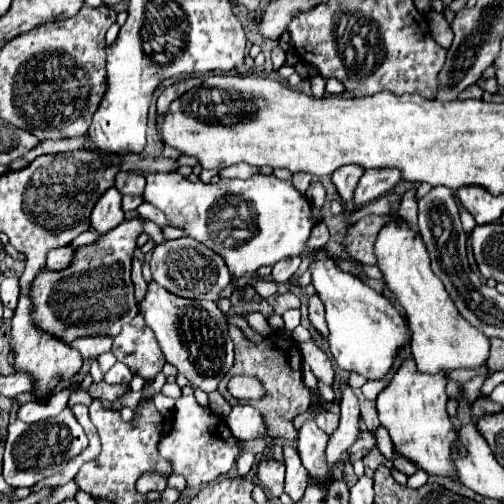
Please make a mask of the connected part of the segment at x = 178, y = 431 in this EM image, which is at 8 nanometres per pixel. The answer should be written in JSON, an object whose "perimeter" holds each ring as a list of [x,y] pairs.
{"perimeter":[[[181,395],[177,401],[175,401],[175,415],[173,415],[173,425],[171,425],[171,431],[159,441],[159,455],[167,461],[171,461],[173,465],[173,473],[181,475],[187,479],[187,489],[193,489],[193,487],[201,487],[201,485],[207,485],[215,479],[219,479],[221,475],[227,475],[229,469],[233,467],[233,463],[237,461],[237,457],[241,455],[243,451],[243,445],[245,441],[237,439],[229,427],[225,425],[225,421],[219,417],[219,415],[213,415],[213,411],[209,407],[201,407],[193,395]]]}

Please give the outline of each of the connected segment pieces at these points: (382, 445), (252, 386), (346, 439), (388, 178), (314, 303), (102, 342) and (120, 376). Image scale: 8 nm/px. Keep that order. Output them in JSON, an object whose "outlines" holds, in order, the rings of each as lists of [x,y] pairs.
{"outlines":[[[[377,427],[373,433],[375,433],[375,439],[377,439],[379,451],[381,451],[387,459],[393,459],[393,445],[391,445],[391,439],[387,437],[387,431],[383,431],[381,427]]],[[[231,377],[227,389],[237,399],[257,399],[263,395],[263,387],[253,377]]],[[[349,387],[343,389],[343,399],[341,399],[339,407],[341,407],[341,423],[339,423],[339,429],[333,435],[329,435],[329,443],[325,449],[329,475],[333,473],[341,455],[347,453],[359,437],[359,419],[361,419],[359,403],[357,403],[357,397],[353,395],[353,391],[349,391]]],[[[385,167],[385,169],[369,169],[357,189],[355,189],[355,207],[369,203],[381,195],[385,195],[387,191],[391,191],[395,187],[395,183],[401,181],[401,171],[395,167]]],[[[315,294],[309,299],[309,319],[311,319],[311,325],[323,333],[327,337],[327,323],[325,323],[325,307],[319,296]]],[[[87,337],[73,341],[71,347],[81,353],[83,361],[87,361],[87,359],[97,359],[105,351],[111,351],[111,341],[113,341],[111,337]]],[[[117,361],[117,363],[105,373],[105,377],[103,377],[105,383],[131,383],[131,379],[133,379],[131,369],[129,369],[125,363],[121,363],[121,361]]]]}

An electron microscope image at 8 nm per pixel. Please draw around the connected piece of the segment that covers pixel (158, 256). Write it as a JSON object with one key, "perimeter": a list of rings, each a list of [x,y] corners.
{"perimeter":[[[189,237],[167,239],[159,243],[151,253],[151,275],[155,283],[159,283],[161,287],[179,297],[211,299],[211,301],[215,301],[231,281],[231,273],[225,261],[215,251],[203,247],[203,243],[197,243],[195,239]]]}

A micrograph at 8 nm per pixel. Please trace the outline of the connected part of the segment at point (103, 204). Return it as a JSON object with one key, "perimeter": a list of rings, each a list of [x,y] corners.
{"perimeter":[[[111,187],[107,189],[97,205],[91,211],[91,227],[97,229],[99,235],[111,231],[115,225],[119,225],[123,221],[123,209],[121,209],[121,193]]]}

